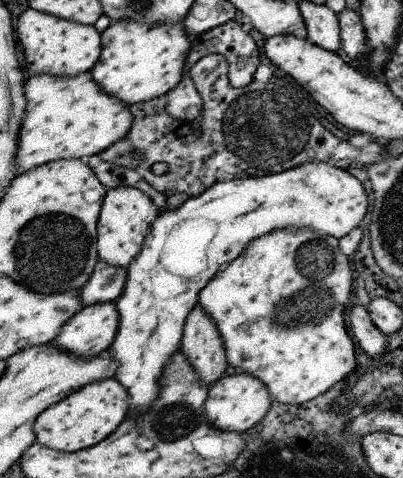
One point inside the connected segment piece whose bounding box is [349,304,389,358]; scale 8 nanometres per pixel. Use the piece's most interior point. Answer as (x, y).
(372, 341)

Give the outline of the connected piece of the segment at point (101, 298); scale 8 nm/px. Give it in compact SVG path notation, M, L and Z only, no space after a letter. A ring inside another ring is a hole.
M97 262L93 274L81 288L83 306L115 302L127 278L127 268L115 268L107 262Z

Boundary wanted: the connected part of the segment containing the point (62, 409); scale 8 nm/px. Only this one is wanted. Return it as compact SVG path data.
M101 380L99 384L89 384L79 392L73 392L69 398L61 400L59 404L53 404L37 418L35 442L51 450L69 454L93 448L101 444L101 440L107 440L125 422L123 418L129 414L131 408L127 400L129 400L127 390L115 380Z

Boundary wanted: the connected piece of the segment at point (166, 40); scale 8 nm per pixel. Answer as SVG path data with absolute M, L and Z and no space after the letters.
M117 20L101 32L101 40L101 58L89 72L109 96L119 98L127 106L165 96L187 74L189 66L185 60L191 52L191 36L185 30L185 22L147 26L133 20Z

